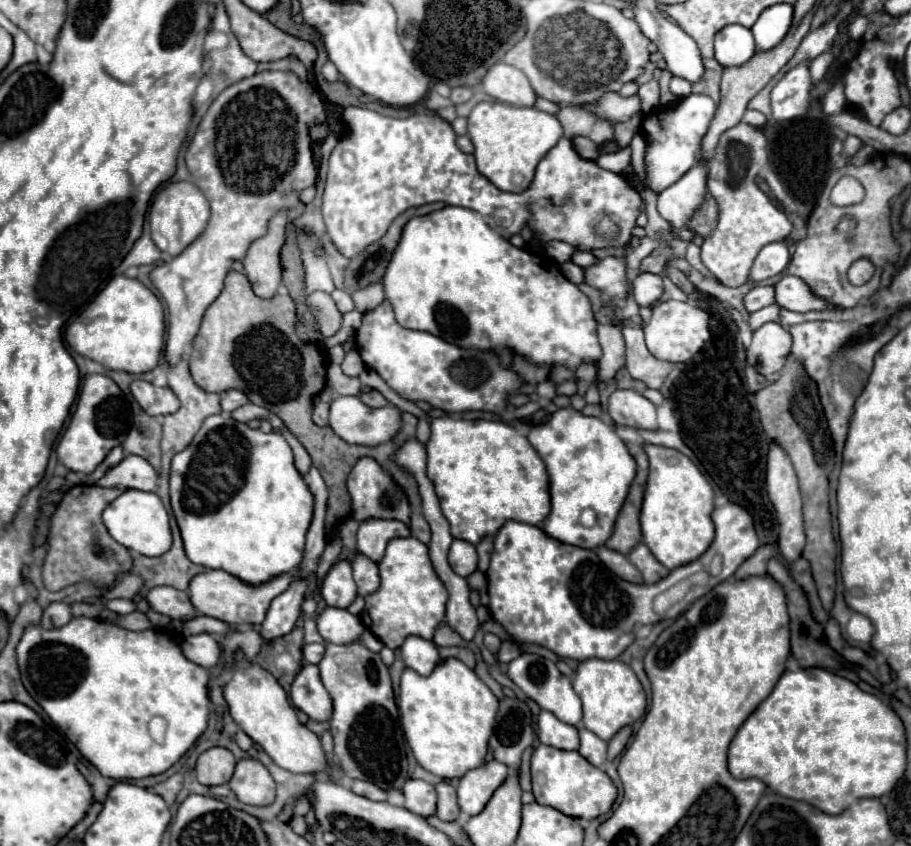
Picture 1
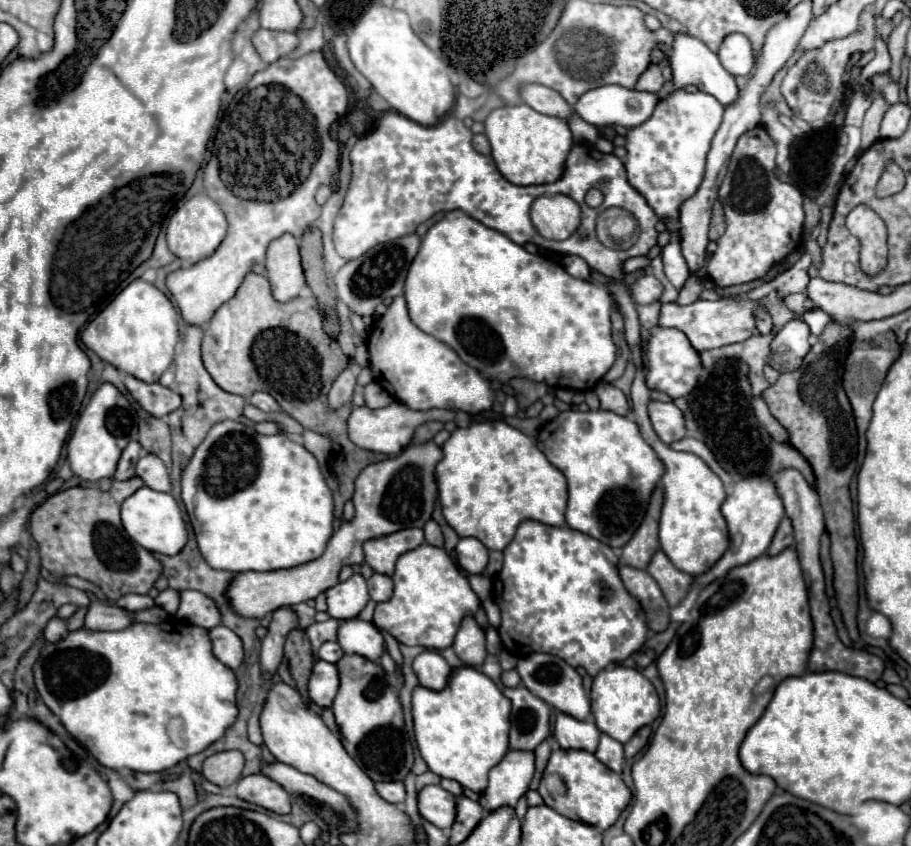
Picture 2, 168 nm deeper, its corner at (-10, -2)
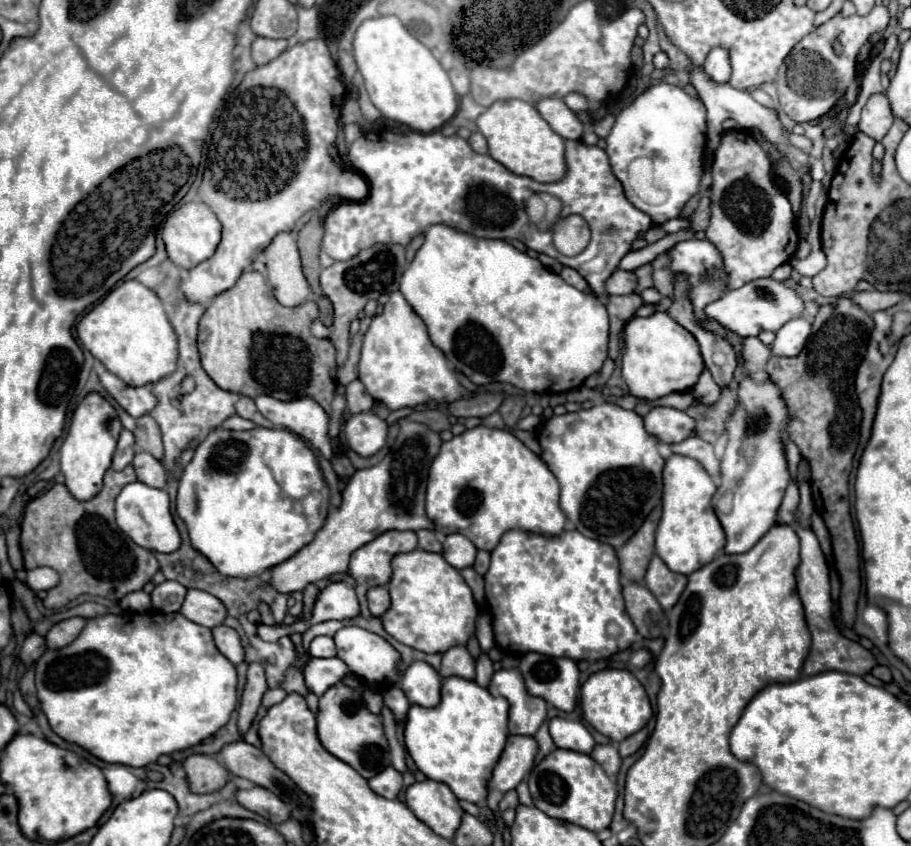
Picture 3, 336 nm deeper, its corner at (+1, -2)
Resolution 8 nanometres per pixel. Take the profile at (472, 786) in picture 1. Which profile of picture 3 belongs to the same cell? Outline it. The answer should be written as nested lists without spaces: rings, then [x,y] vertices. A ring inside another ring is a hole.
[[[511,735],[507,739],[505,751],[493,769],[493,777],[489,783],[489,797],[487,797],[487,807],[497,815],[497,819],[499,819],[499,807],[497,807],[499,801],[507,791],[515,789],[521,783],[521,779],[531,771],[537,751],[539,745],[535,737]]]

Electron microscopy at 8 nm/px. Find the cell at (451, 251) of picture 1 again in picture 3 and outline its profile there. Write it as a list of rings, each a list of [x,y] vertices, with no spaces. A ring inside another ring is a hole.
[[[431,225],[425,231],[425,243],[421,245],[421,249],[417,251],[415,259],[411,261],[411,265],[407,267],[407,271],[403,273],[401,279],[401,287],[399,291],[405,295],[407,303],[415,309],[415,313],[421,315],[421,319],[425,321],[431,341],[433,345],[437,345],[445,357],[449,359],[449,363],[461,371],[465,377],[469,377],[469,381],[473,381],[475,385],[489,385],[489,383],[509,383],[525,393],[565,393],[569,389],[577,389],[581,387],[581,381],[585,381],[589,375],[597,373],[603,367],[603,361],[607,359],[607,339],[609,339],[609,319],[607,319],[607,309],[605,305],[589,293],[583,293],[571,285],[567,285],[557,273],[551,273],[549,269],[545,269],[541,265],[539,259],[529,257],[527,253],[517,251],[513,245],[509,245],[507,241],[495,241],[495,239],[477,239],[469,233],[461,233],[453,227],[447,225]]]

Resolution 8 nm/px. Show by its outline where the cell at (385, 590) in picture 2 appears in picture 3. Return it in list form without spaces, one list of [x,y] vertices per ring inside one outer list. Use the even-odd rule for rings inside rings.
[[[373,587],[373,589],[369,589],[367,605],[369,605],[369,611],[371,611],[373,617],[381,617],[391,605],[391,597],[389,597],[387,587]]]

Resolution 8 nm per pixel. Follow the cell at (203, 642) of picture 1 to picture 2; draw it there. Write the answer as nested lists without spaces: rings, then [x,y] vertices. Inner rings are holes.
[[[218,625],[218,627],[210,629],[208,635],[210,635],[210,641],[212,641],[214,657],[220,659],[226,667],[236,671],[240,667],[242,659],[244,659],[240,637],[224,625]]]

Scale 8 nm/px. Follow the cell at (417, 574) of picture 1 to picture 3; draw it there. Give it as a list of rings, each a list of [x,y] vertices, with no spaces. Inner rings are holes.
[[[415,549],[411,553],[397,555],[393,559],[393,577],[389,581],[389,593],[391,593],[391,609],[381,617],[383,627],[387,633],[391,633],[397,641],[419,649],[423,653],[445,653],[453,645],[467,645],[469,637],[475,635],[477,627],[477,605],[473,599],[473,593],[461,573],[453,569],[441,553],[427,553],[421,549]]]

